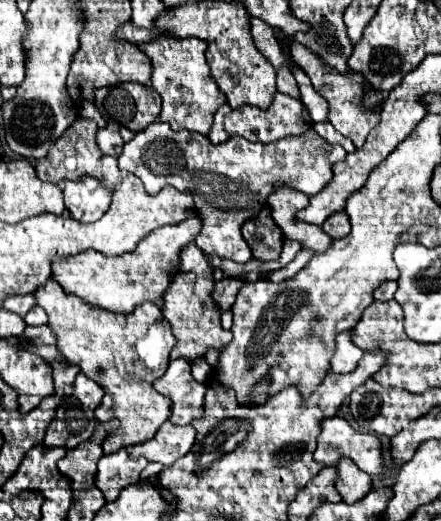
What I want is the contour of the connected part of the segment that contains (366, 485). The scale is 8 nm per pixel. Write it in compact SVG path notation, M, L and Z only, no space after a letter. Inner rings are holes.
M341 459L339 467L339 479L337 479L337 491L341 493L345 503L355 503L363 499L363 495L371 489L371 477L365 475L351 459Z

